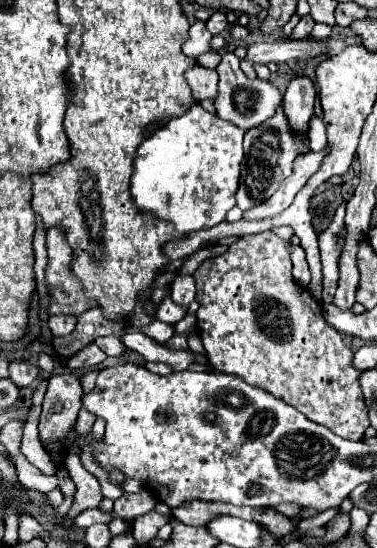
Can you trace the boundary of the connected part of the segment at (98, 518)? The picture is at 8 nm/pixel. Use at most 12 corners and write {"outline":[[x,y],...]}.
{"outline":[[85,509],[75,517],[77,529],[93,523],[109,523],[113,513]]}

